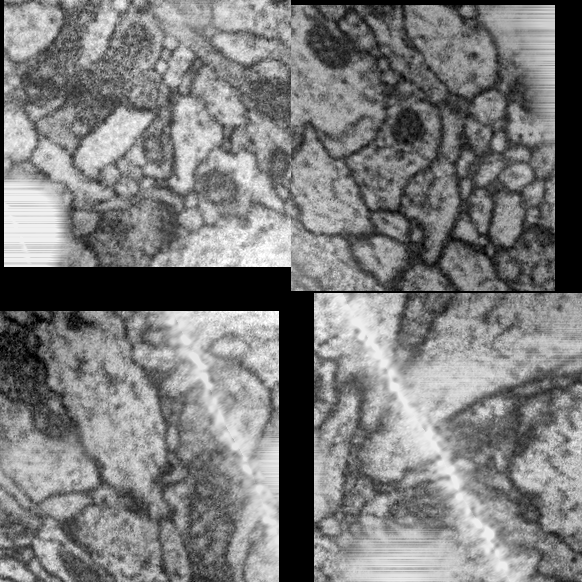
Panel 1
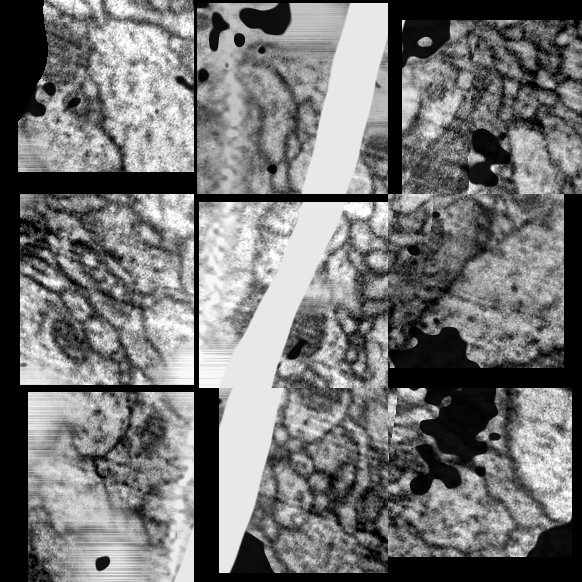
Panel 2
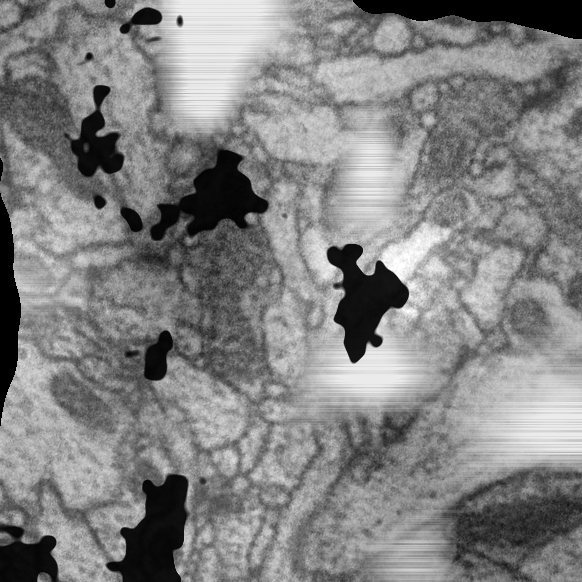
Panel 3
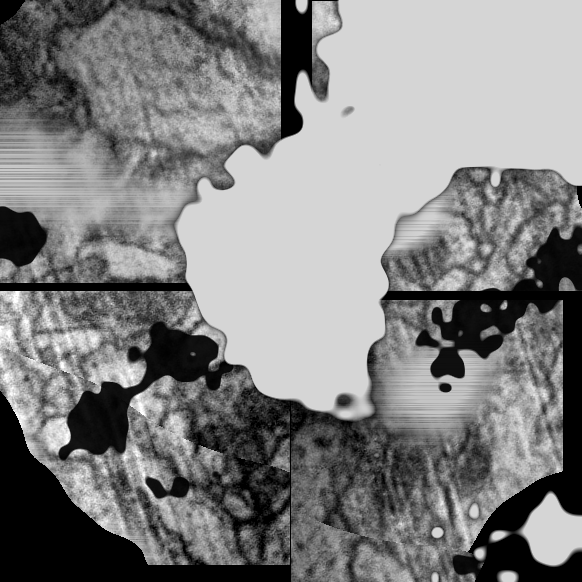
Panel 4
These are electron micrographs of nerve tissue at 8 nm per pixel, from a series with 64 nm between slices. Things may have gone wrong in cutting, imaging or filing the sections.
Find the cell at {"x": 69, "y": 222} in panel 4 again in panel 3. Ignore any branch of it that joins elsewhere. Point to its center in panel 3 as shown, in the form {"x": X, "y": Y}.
{"x": 485, "y": 297}

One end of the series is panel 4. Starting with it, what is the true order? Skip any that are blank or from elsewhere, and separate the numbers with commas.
4, 2, 1, 3

